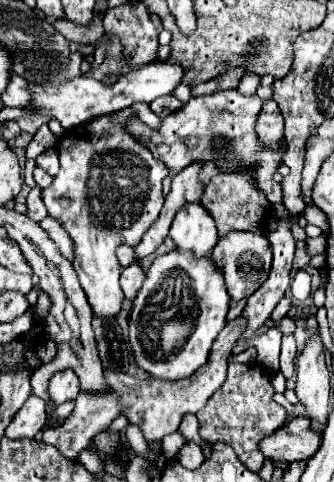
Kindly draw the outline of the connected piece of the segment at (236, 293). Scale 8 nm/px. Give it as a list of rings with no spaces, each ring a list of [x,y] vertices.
[[[232,230],[226,236],[218,238],[210,256],[224,270],[226,288],[232,302],[248,298],[252,292],[256,292],[264,284],[272,264],[272,248],[268,238],[262,236],[260,232],[250,232],[250,230]]]

